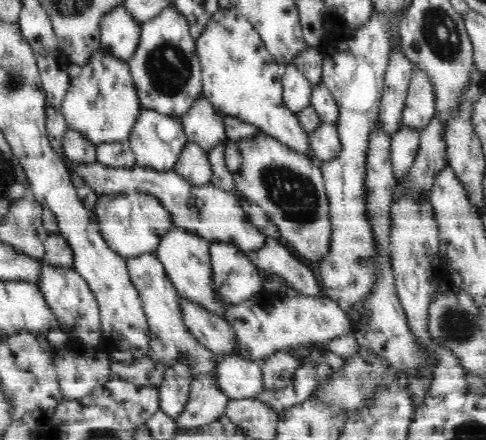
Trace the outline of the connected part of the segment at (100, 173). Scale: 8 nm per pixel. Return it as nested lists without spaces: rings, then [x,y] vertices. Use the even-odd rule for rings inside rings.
[[[98,161],[90,166],[78,167],[76,173],[94,190],[96,196],[129,192],[151,194],[170,213],[174,227],[201,236],[210,243],[233,244],[245,253],[256,252],[266,244],[266,236],[247,221],[244,211],[239,205],[240,195],[216,188],[211,182],[196,186],[181,178],[174,171],[157,172],[154,169],[138,166],[132,169],[108,168],[102,167]]]

